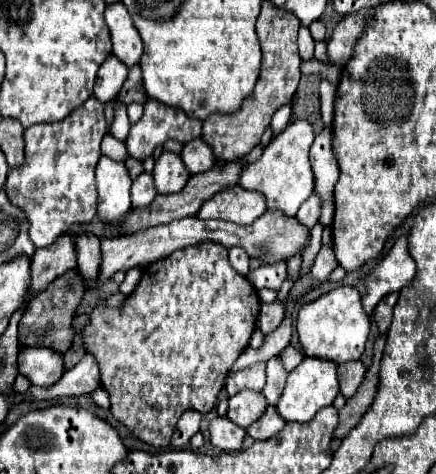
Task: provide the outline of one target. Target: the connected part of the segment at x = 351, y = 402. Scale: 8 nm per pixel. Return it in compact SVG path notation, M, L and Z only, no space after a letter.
M380 335L374 343L374 357L372 357L372 365L368 367L364 381L360 383L358 391L354 397L346 399L346 405L340 409L340 425L334 433L334 437L344 439L358 423L360 419L366 415L366 411L370 409L376 391L378 391L378 377L380 377L380 359L384 353L384 345L386 345L386 335Z

